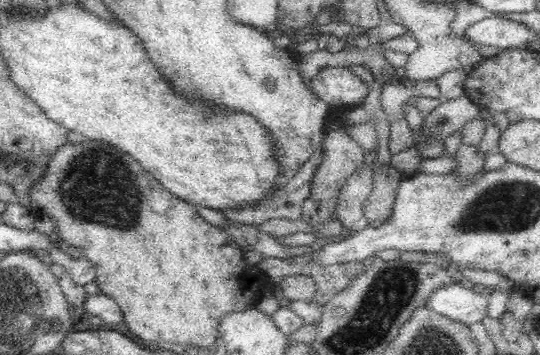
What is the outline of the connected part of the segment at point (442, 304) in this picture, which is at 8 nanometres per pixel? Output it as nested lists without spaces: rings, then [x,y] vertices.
[[[453,283],[437,289],[429,295],[424,304],[453,321],[470,326],[487,315],[487,299],[484,294],[476,293],[474,287]]]

